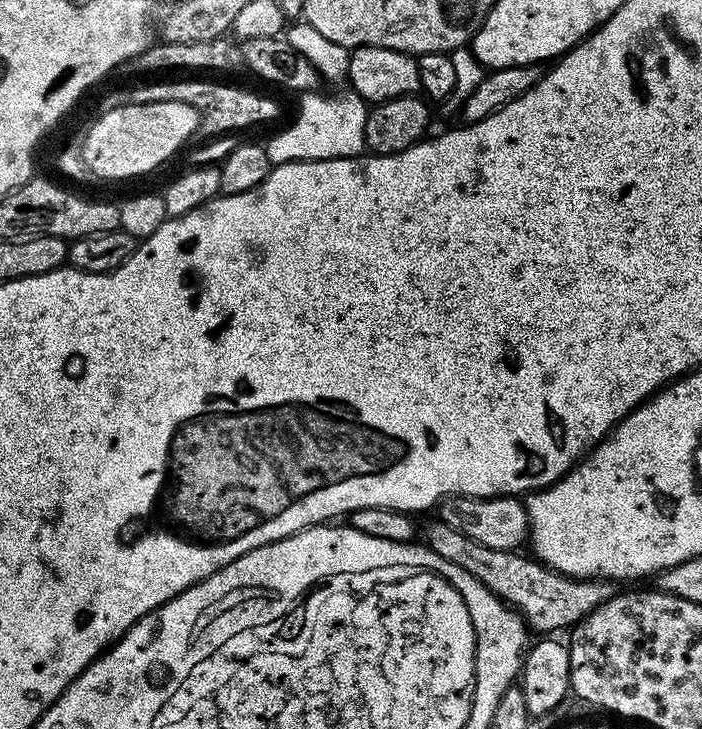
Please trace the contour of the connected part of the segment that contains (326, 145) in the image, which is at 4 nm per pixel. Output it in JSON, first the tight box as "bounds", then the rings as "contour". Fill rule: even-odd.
{"bounds":[267,90,369,165],"contour":[[[345,90],[337,96],[304,94],[299,97],[300,113],[289,128],[284,128],[272,141],[267,141],[268,156],[273,165],[289,164],[291,160],[337,160],[359,156],[365,151],[364,135],[369,105],[355,92]]]}

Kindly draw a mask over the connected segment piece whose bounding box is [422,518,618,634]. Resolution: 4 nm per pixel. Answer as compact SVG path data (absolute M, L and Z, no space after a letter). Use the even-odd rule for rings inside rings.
M433 518L422 528L423 543L438 558L446 558L446 562L454 562L454 566L462 566L466 574L474 574L482 586L515 608L524 618L525 624L536 634L560 634L560 631L571 630L582 618L589 616L594 609L602 606L618 588L611 580L576 580L573 576L563 576L531 555L519 551L507 552L494 550L494 546L482 546L482 542L474 542L474 538L466 538L462 530L450 526L445 520Z

